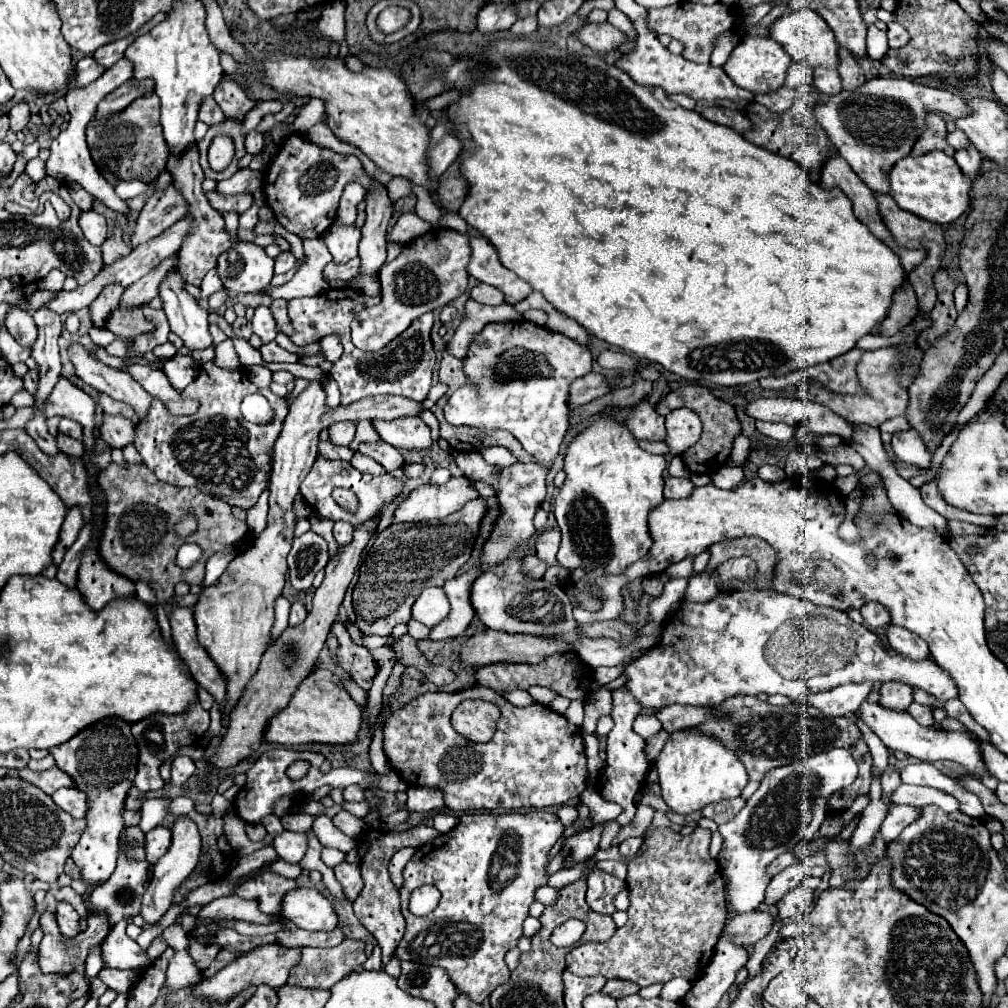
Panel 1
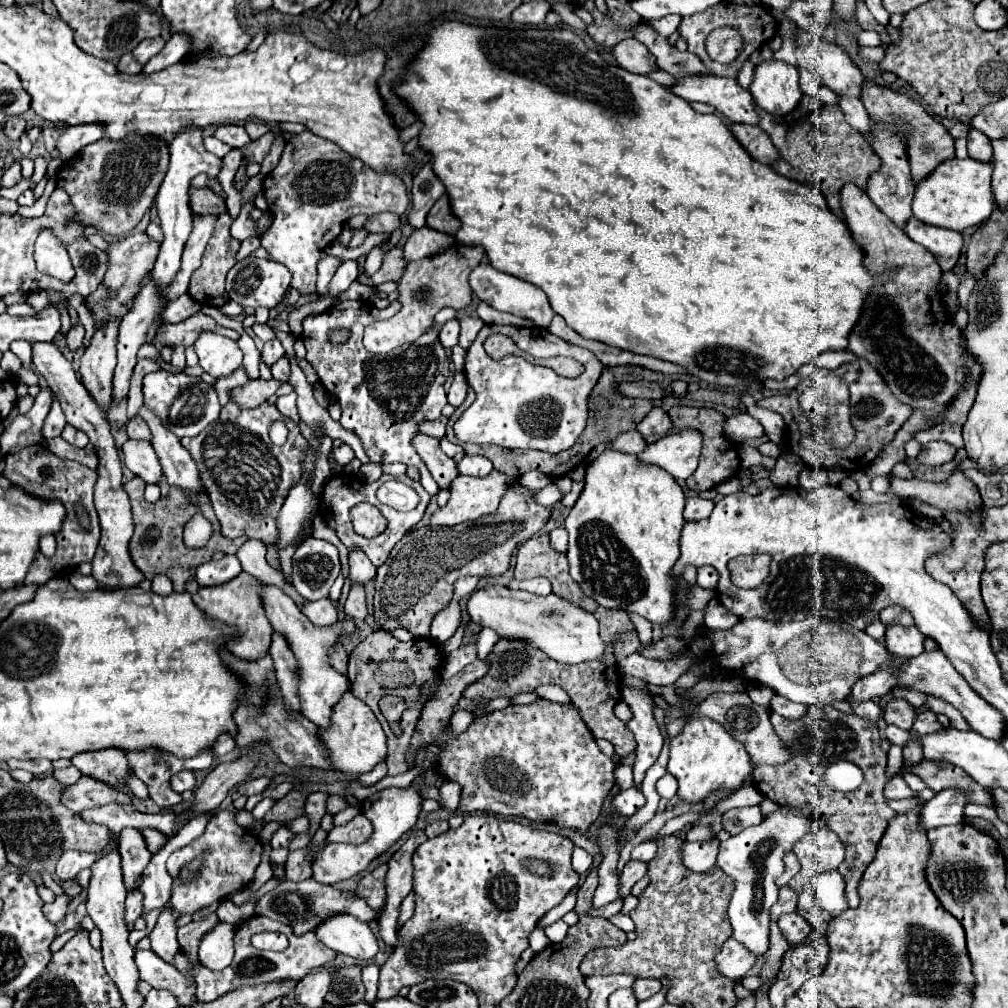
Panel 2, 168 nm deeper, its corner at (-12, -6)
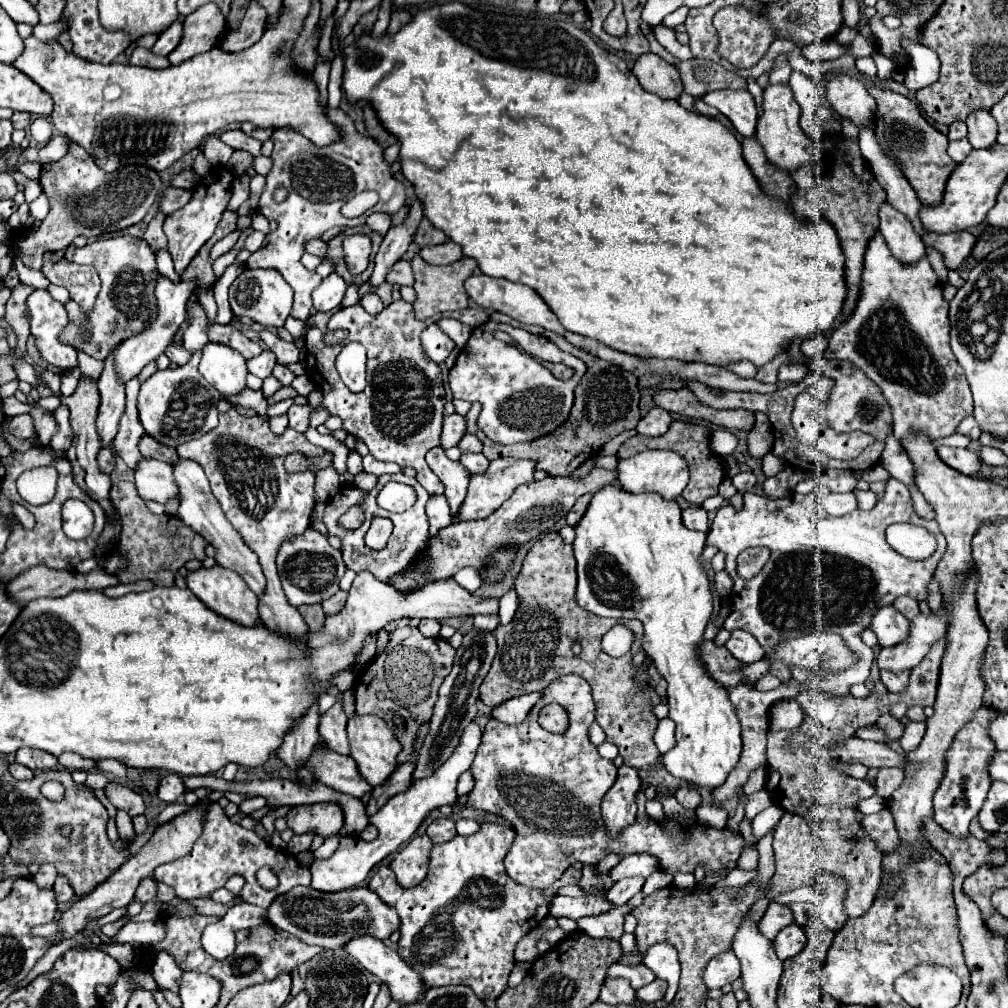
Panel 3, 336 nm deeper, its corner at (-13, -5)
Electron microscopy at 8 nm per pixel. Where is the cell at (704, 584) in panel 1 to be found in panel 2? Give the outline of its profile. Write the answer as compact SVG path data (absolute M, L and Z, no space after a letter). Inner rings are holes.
M711 599L703 611L705 611L705 625L713 627L713 629L729 629L739 621L739 617L735 617L733 613L723 609L719 599Z

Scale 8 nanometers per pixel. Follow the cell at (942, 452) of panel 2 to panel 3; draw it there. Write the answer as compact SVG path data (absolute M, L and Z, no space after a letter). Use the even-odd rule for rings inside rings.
M940 446L938 448L938 456L948 466L952 466L954 470L958 470L962 474L968 474L968 476L978 476L978 472L982 468L982 462L980 462L978 454L970 452L968 448L948 448L948 446Z

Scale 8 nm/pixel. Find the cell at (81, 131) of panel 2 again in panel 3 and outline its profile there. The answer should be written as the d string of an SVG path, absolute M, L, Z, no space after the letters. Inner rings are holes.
M54 136L50 138L50 142L46 146L40 148L40 156L38 162L40 164L48 164L48 162L58 162L66 152L68 152L68 138L66 136Z

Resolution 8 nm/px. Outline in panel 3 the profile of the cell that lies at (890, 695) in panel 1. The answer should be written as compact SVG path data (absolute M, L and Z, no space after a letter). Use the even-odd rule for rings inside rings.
M890 714L880 716L880 720L876 720L876 726L884 730L884 734L888 736L888 742L890 740L898 740L902 736L902 732L904 732L904 724L898 722L896 718L892 718Z

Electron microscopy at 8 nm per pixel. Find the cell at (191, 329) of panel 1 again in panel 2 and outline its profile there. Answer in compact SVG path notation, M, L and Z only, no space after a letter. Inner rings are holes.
M203 331L199 333L193 347L199 357L199 365L215 379L229 375L231 371L241 367L243 353L237 347L237 341L233 339L215 335L211 331Z

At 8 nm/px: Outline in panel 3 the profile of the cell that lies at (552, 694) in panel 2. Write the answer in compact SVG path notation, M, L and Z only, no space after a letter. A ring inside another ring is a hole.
M532 692L532 694L510 698L498 706L494 706L492 716L506 724L520 724L528 716L528 712L532 710L532 706L538 702L540 696L542 696L542 692Z

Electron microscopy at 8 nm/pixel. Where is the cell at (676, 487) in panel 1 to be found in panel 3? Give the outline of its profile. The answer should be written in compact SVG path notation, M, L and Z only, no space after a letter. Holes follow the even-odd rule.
M690 506L682 512L682 522L686 528L690 530L700 530L700 532L708 532L708 514L704 508L698 506Z

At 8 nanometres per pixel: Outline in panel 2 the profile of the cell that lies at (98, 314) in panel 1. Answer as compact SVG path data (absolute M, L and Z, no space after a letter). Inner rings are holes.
M111 317L103 323L103 329L97 329L91 337L91 345L81 357L81 381L95 397L95 401L107 409L111 403L111 379L115 369L115 341L119 333L121 317Z

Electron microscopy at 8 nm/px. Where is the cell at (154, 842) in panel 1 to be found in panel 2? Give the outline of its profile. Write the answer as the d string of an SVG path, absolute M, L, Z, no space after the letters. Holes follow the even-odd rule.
M143 829L141 833L143 833L143 837L145 837L145 841L147 841L147 849L149 849L151 853L161 851L161 849L165 847L167 839L169 839L167 835L163 835L163 833L155 831L155 829Z

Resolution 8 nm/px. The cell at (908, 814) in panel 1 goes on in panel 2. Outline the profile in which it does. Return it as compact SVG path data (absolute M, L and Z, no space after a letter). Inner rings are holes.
M955 789L939 791L933 799L925 801L919 811L921 829L929 831L933 827L961 823L965 803L967 803L967 797L961 791L955 791Z

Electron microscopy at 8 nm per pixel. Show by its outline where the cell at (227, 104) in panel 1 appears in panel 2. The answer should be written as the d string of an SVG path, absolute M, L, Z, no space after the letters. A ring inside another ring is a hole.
M245 121L243 123L243 127L245 127L245 131L249 133L249 137L251 139L257 139L257 137L261 137L269 127L265 125L265 123L261 123L261 121Z

